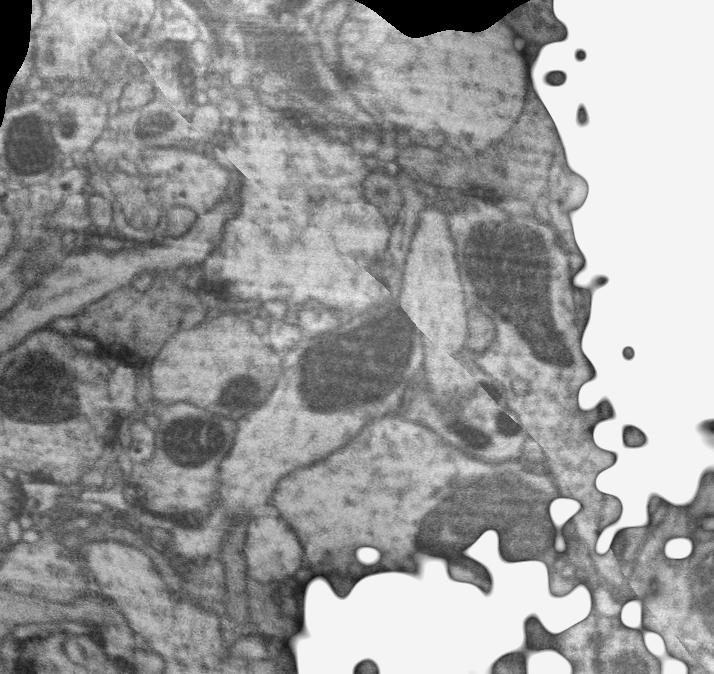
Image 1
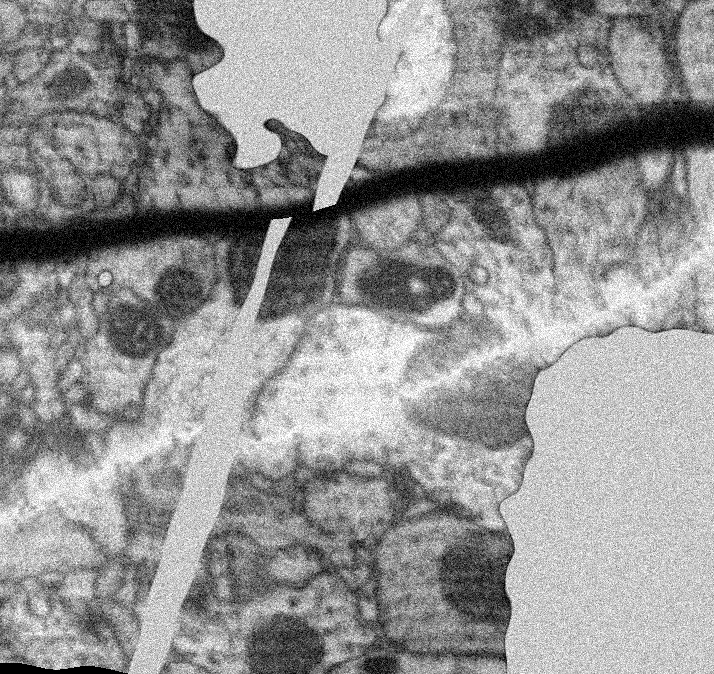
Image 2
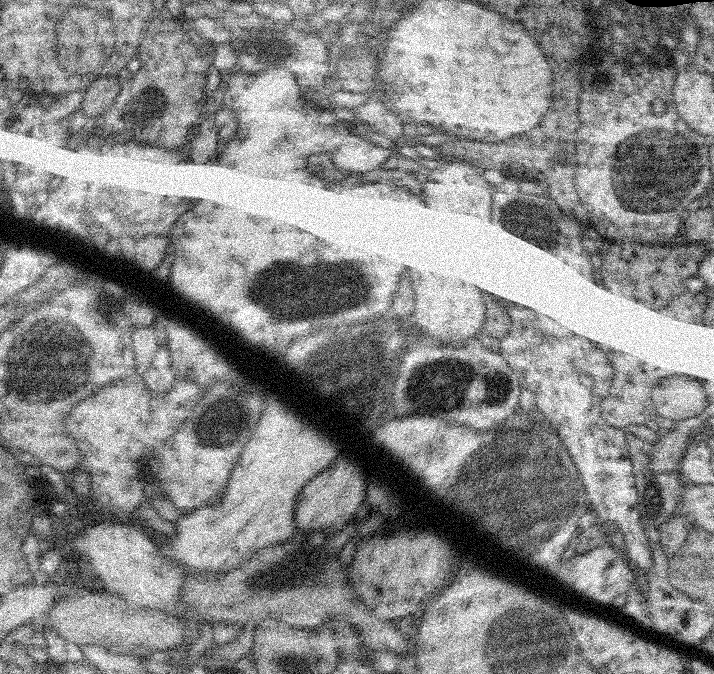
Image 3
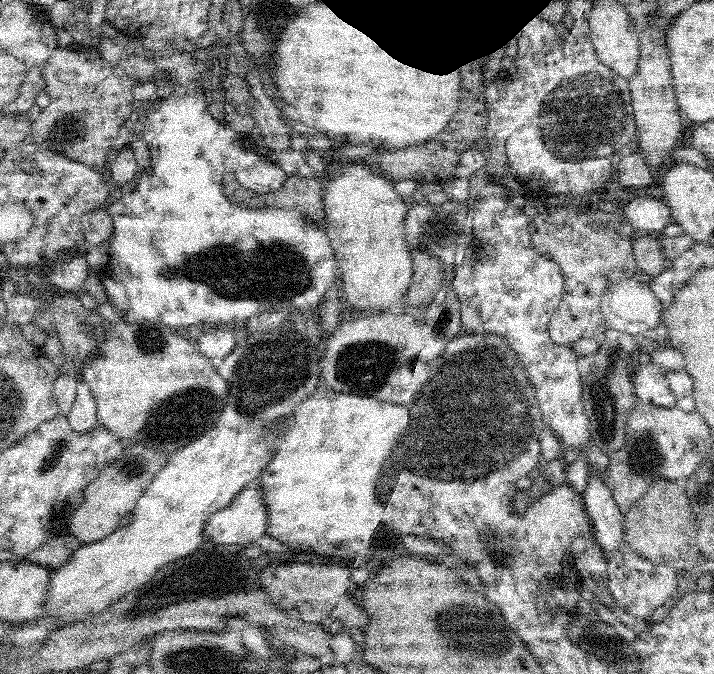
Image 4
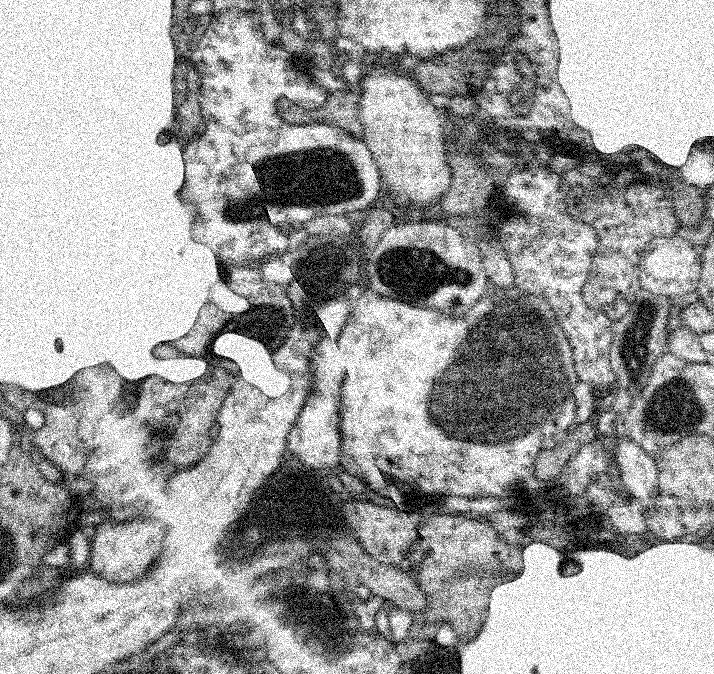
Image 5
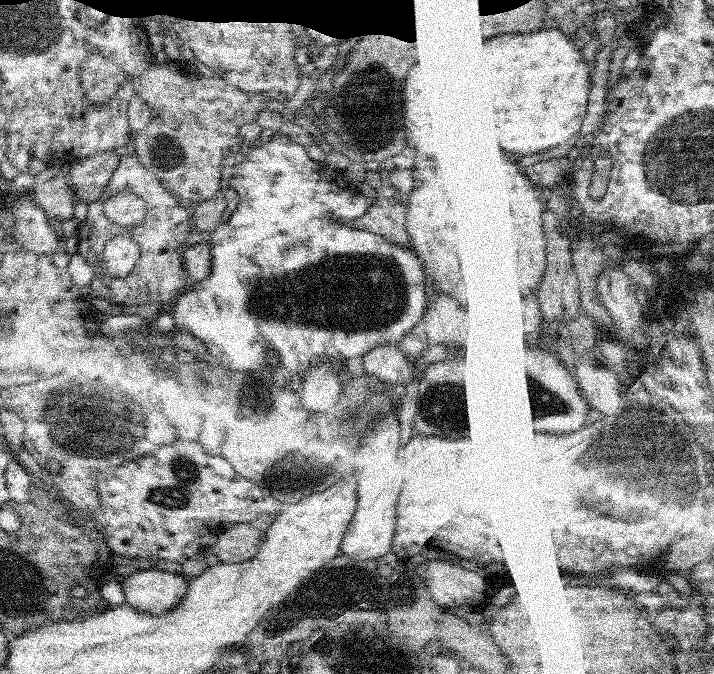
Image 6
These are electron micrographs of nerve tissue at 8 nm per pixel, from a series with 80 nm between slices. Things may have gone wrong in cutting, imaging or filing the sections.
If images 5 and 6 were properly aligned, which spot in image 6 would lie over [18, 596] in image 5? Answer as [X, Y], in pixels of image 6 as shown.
[60, 624]

